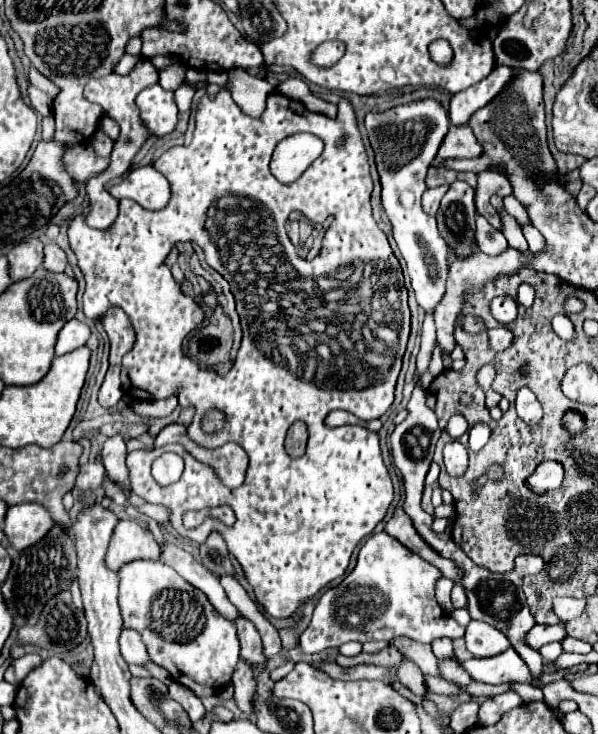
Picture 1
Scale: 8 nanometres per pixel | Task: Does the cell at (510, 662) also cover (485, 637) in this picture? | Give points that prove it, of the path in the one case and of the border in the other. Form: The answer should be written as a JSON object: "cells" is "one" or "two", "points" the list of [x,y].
{"cells":"two","points":[[474,657],[490,658],[493,656],[497,656],[497,654],[500,654],[501,652],[505,652],[505,650],[508,650],[511,647]]}

